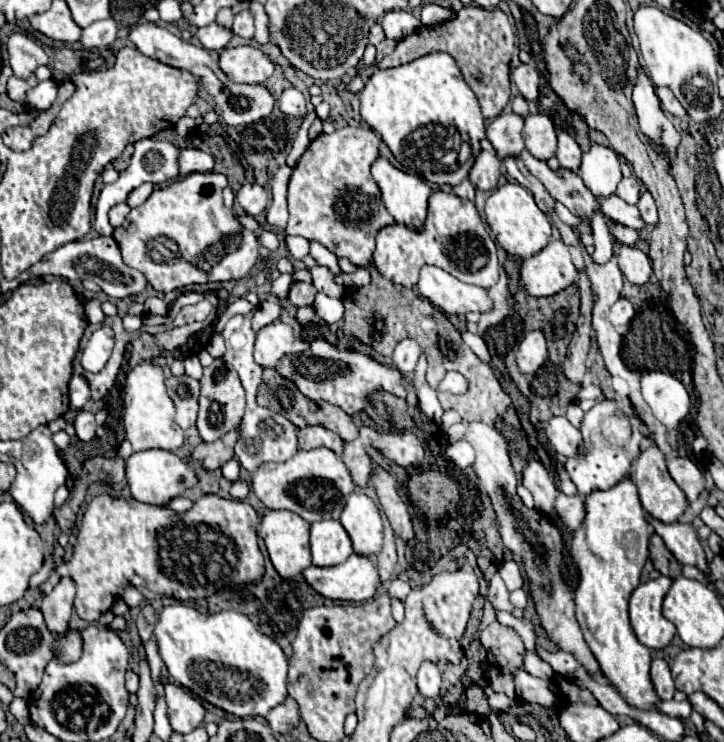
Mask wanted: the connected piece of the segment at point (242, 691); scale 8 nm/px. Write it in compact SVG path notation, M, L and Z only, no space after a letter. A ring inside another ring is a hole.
M185 604L165 606L155 624L153 638L175 682L189 688L199 698L209 700L217 708L223 708L227 714L237 718L257 714L267 716L267 710L275 708L279 702L283 702L283 698L287 698L287 656L283 654L281 646L273 638L261 634L245 614L233 610L201 614ZM211 662L233 670L211 666ZM235 670L245 674L235 674ZM247 674L257 680L257 688Z

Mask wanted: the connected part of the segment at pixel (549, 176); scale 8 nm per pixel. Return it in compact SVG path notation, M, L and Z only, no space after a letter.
M523 150L519 158L523 160L525 168L547 188L547 192L563 206L567 206L573 214L581 218L591 218L593 210L599 208L597 198L591 194L591 190L585 186L577 172L561 166L557 170L551 170L547 162L533 158L529 150Z

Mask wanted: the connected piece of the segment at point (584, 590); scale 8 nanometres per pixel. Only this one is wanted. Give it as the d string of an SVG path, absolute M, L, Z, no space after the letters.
M629 476L607 490L593 490L585 496L585 518L573 532L571 542L571 556L581 576L575 590L576 619L609 684L631 706L639 710L657 708L673 718L689 718L693 708L687 700L659 702L649 678L649 648L635 638L629 624L629 596L639 586L643 564L649 558L647 544L653 534L645 514L637 486Z

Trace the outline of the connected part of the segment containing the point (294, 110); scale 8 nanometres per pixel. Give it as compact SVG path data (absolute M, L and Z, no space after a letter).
M297 88L283 90L283 94L279 98L279 108L289 118L303 118L307 114L307 102Z

